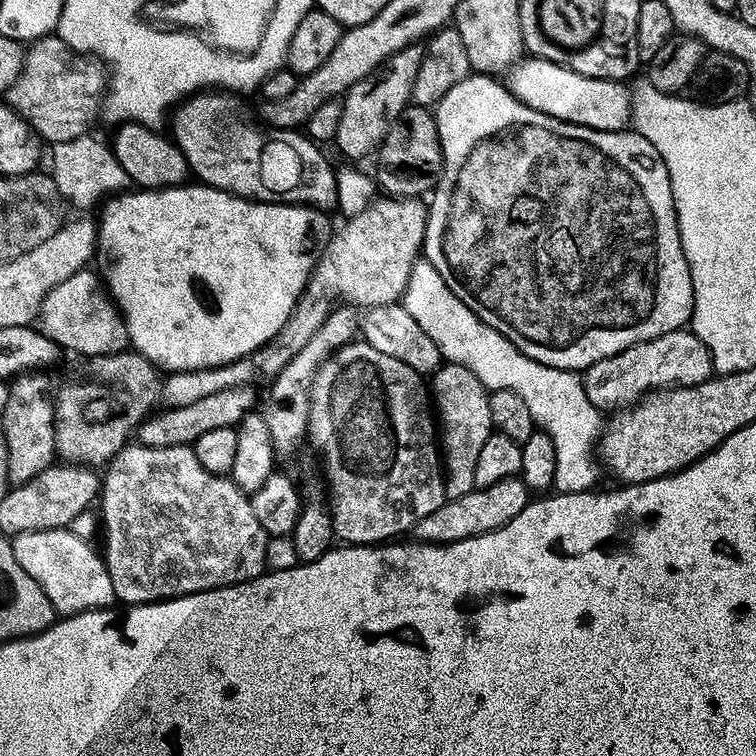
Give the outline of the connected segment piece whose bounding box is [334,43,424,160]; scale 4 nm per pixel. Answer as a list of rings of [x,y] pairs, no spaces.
[[[419,43],[410,47],[404,47],[398,53],[391,56],[370,75],[360,79],[345,93],[343,97],[342,118],[337,126],[337,134],[334,139],[335,146],[348,158],[358,160],[368,155],[370,157],[378,150],[383,142],[389,128],[398,119],[399,114],[411,103],[414,80],[417,78],[418,68],[421,65],[421,58],[424,57],[424,48]]]

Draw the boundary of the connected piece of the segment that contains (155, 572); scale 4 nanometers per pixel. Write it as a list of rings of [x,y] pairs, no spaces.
[[[139,442],[125,444],[118,455],[112,457],[103,469],[98,512],[102,517],[102,536],[104,532],[104,548],[102,547],[104,565],[110,574],[114,594],[121,605],[154,604],[157,600],[172,600],[176,596],[189,596],[195,592],[205,592],[215,588],[229,588],[231,584],[244,584],[248,580],[255,580],[257,576],[265,575],[266,546],[269,535],[266,530],[262,530],[262,522],[258,522],[258,518],[254,514],[251,499],[227,475],[206,470],[206,466],[202,466],[202,462],[198,462],[195,447],[162,446],[161,448],[151,448]]]

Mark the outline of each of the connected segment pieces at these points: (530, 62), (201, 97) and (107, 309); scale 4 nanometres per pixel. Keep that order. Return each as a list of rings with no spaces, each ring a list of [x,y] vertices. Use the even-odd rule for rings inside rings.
[[[521,59],[507,73],[506,87],[534,110],[571,124],[607,132],[619,132],[631,121],[633,95],[621,81],[590,78],[549,60],[527,59]]]
[[[201,90],[175,109],[171,135],[199,183],[262,204],[303,204],[335,209],[336,171],[320,153],[321,145],[303,131],[251,124],[243,116],[239,95],[228,90]],[[208,136],[212,141],[208,144]]]
[[[92,270],[76,272],[66,282],[50,290],[42,309],[42,328],[47,336],[61,349],[81,352],[84,358],[110,356],[114,352],[125,351],[130,344],[124,317],[105,281],[101,277],[100,280]]]

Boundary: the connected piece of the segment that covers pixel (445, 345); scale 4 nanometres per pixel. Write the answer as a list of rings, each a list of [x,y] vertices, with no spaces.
[[[436,268],[419,271],[417,276],[409,281],[402,303],[411,317],[422,326],[422,330],[426,331],[426,334],[429,334],[430,338],[439,345],[441,357],[445,361],[466,365],[489,390],[516,391],[525,400],[535,423],[550,436],[554,444],[557,465],[554,467],[553,485],[557,493],[586,492],[597,487],[596,479],[599,478],[601,469],[594,459],[594,449],[597,447],[598,437],[602,431],[602,419],[600,420],[602,412],[590,402],[584,389],[584,381],[576,372],[551,368],[544,363],[527,358],[500,331],[494,330],[493,327],[478,319],[471,305],[452,290],[443,274]]]

